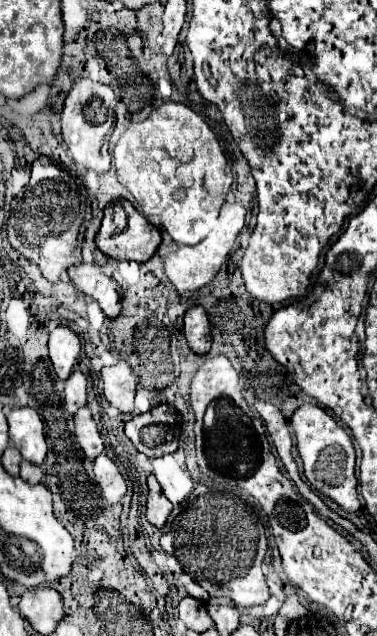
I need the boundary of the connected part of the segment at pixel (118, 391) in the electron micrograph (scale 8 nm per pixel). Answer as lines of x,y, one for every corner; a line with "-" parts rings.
121,361
113,367
101,371
105,399
117,407
121,413
133,413
133,399
137,389
137,375
131,371
129,363

